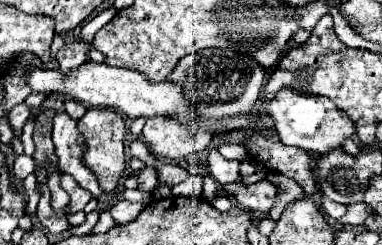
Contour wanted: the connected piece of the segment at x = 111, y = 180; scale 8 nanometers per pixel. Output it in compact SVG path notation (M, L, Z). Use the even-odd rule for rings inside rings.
M89 109L81 119L77 119L77 129L79 133L83 135L85 143L87 143L87 167L95 173L95 177L98 179L98 183L104 192L111 192L121 181L121 173L125 171L125 145L123 145L123 139L125 139L125 121L119 113L111 111L111 109Z

